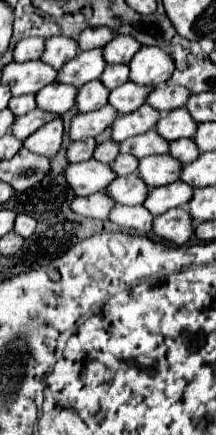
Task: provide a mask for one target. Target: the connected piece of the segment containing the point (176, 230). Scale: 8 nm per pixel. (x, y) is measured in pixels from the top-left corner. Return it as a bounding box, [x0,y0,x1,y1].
[151,208,195,246]

